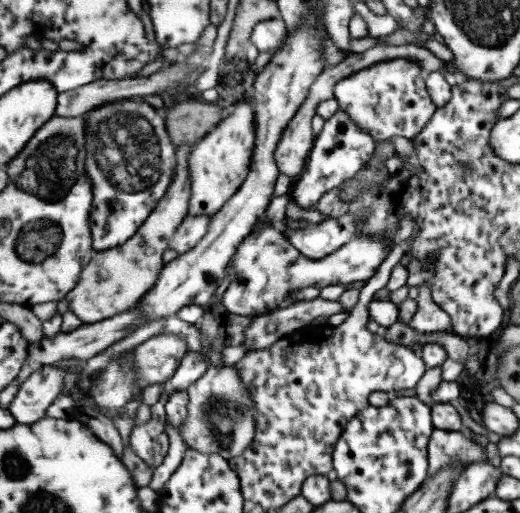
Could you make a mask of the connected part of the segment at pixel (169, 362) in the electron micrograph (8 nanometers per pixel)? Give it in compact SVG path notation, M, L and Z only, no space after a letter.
M171 334L149 338L135 351L132 364L138 374L138 388L167 383L190 352L183 338Z

